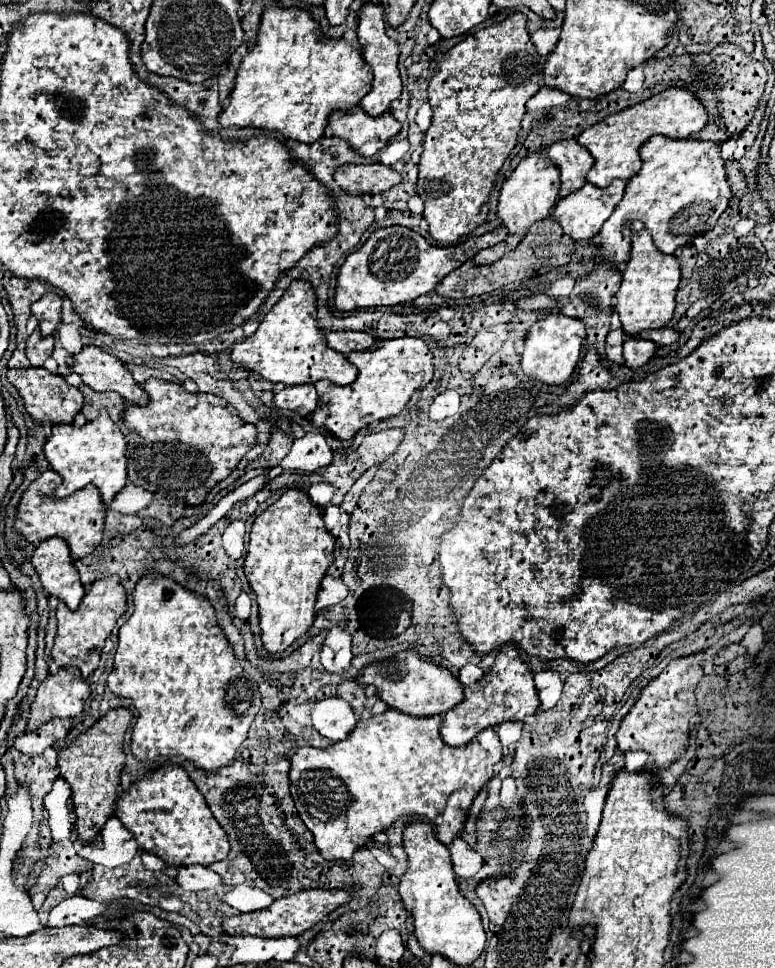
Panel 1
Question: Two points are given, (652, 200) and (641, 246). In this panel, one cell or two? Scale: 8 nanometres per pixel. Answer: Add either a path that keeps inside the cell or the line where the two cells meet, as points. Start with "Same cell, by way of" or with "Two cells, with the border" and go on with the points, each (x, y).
Two cells, with the border (622, 269), (625, 268), (625, 264), (630, 258), (632, 237), (642, 229), (650, 231), (654, 245), (662, 253), (675, 255)

